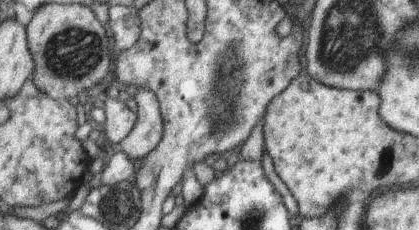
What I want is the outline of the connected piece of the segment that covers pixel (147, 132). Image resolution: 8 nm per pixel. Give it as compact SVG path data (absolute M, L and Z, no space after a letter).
M147 88L135 90L137 102L137 126L119 143L121 152L137 164L145 158L151 150L157 148L157 144L163 136L163 119L159 108L159 101L155 94Z

